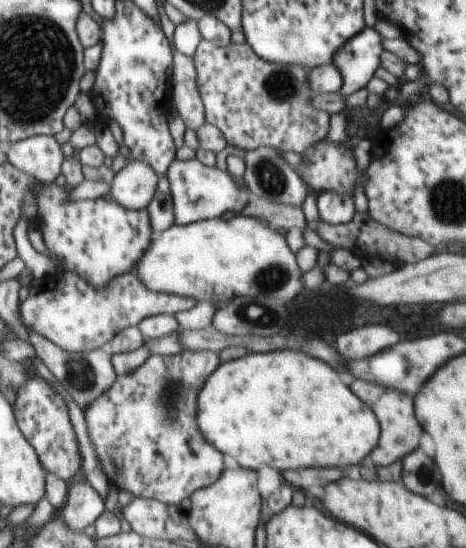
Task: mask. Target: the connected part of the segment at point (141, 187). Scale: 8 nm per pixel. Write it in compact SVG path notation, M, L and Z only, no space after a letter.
M129 160L113 177L108 196L129 211L139 211L153 199L157 175L143 161Z

